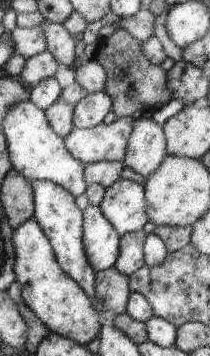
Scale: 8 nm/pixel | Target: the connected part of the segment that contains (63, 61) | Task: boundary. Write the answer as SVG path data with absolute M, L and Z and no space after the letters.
M45 21L40 27L45 33L47 50L54 56L54 59L62 67L72 68L74 61L76 61L74 52L76 42L71 33L59 23Z

